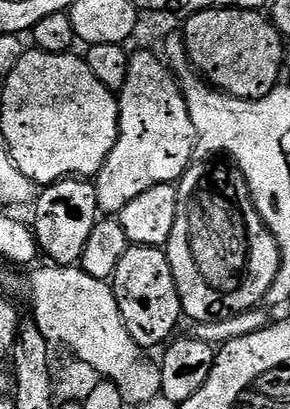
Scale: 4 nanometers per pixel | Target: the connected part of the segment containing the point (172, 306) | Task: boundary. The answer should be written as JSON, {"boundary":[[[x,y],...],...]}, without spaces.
{"boundary":[[[129,245],[122,260],[118,260],[118,268],[113,272],[110,283],[127,331],[145,351],[149,352],[155,346],[163,347],[177,333],[176,325],[182,322],[180,297],[170,260],[163,249]]]}

